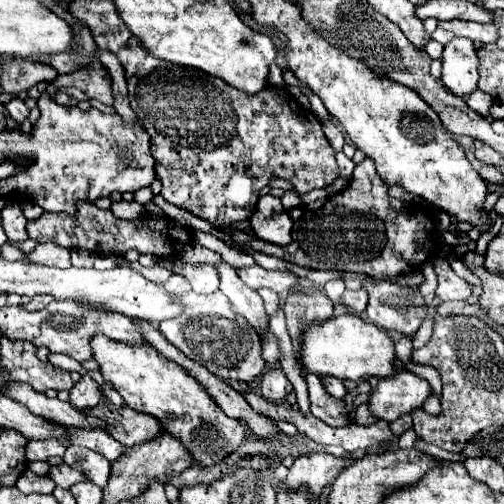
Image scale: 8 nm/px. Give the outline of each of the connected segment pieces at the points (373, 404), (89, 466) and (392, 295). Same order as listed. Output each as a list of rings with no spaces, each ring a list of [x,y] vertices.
[[[404,370],[390,380],[378,380],[370,392],[368,408],[370,412],[384,422],[394,422],[402,414],[410,414],[414,408],[420,408],[430,394],[430,384]]]
[[[72,444],[72,446],[68,446],[68,450],[66,450],[64,462],[66,462],[68,466],[78,468],[82,474],[86,474],[86,478],[88,478],[90,482],[98,484],[100,488],[106,486],[108,476],[110,476],[110,462],[108,462],[104,456],[100,456],[98,452]]]
[[[390,282],[366,284],[364,288],[370,294],[366,316],[384,330],[412,336],[428,314],[428,306],[418,288],[402,288]]]

